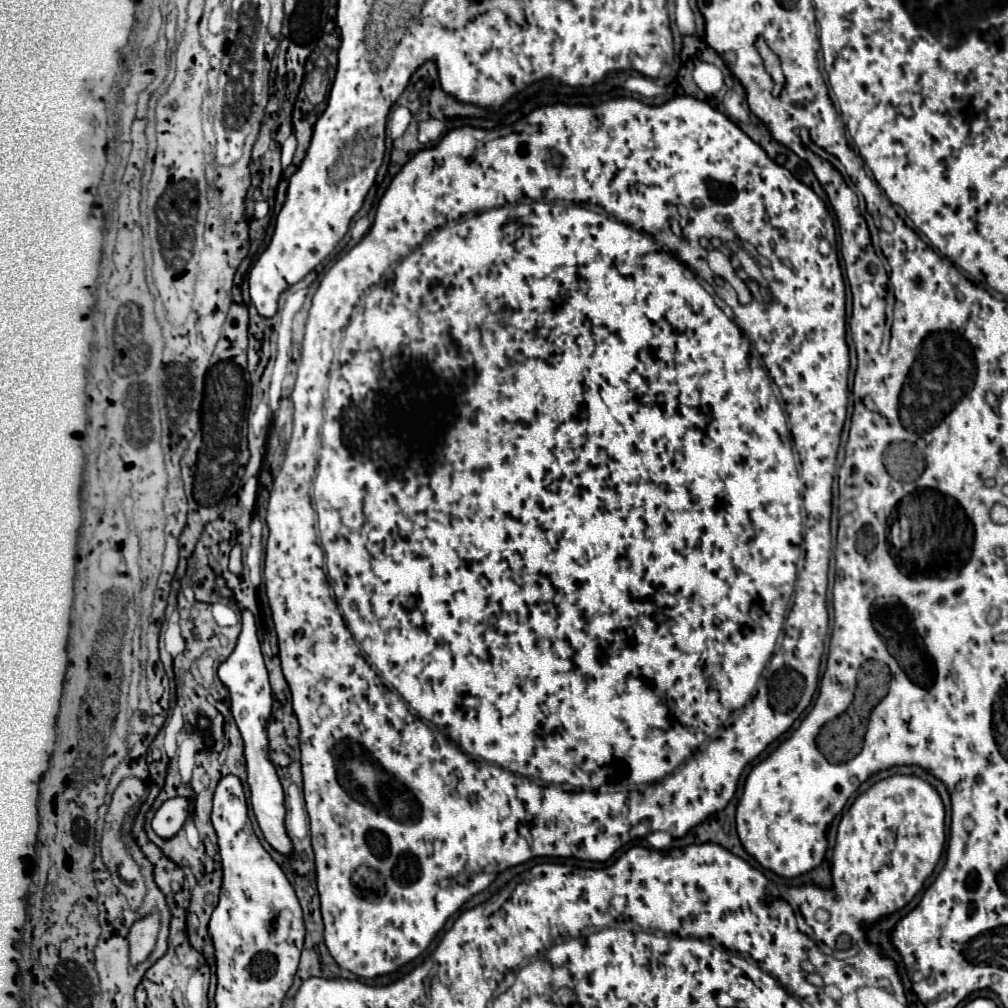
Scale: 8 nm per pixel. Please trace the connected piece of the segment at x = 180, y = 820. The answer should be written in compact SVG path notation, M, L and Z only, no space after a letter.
M167 799L155 813L151 827L161 839L171 839L177 835L177 831L183 827L185 819L189 815L189 799Z

